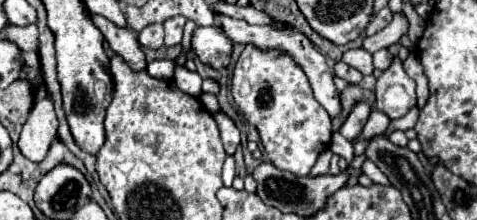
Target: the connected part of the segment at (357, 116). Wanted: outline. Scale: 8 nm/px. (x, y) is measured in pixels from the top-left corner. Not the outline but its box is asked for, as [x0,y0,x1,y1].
[339,101,371,141]

